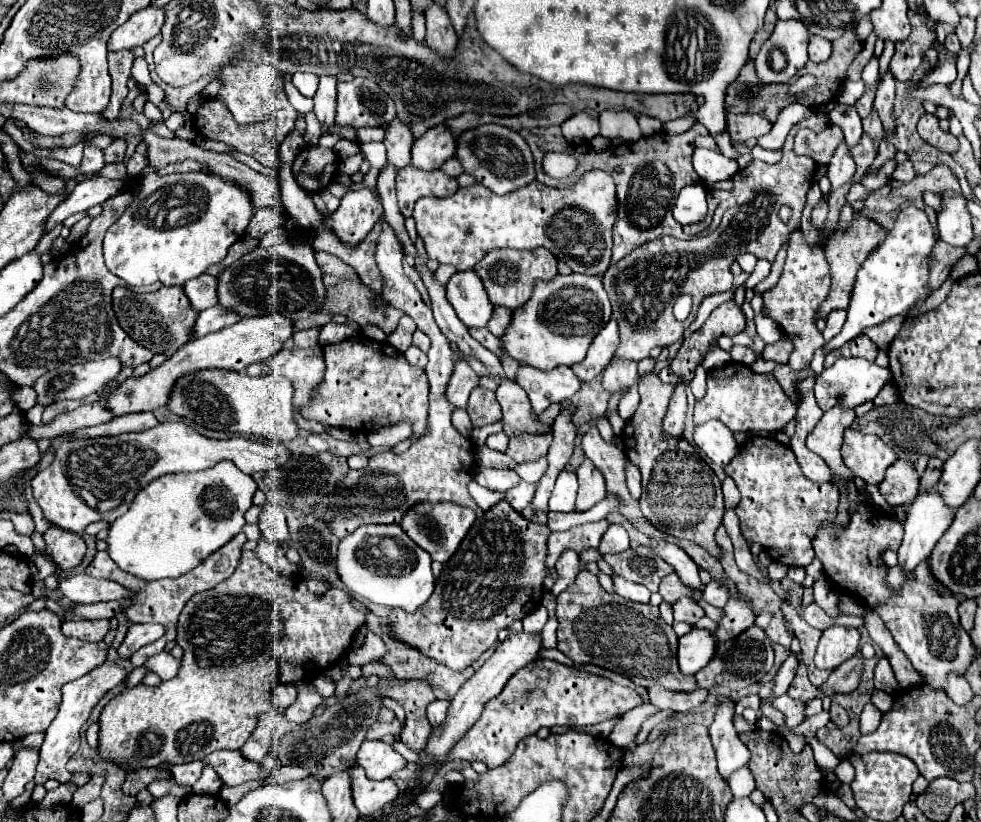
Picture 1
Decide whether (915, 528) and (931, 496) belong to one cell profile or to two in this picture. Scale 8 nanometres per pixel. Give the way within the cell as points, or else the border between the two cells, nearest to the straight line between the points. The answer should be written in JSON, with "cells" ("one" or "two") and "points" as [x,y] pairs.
{"cells":"one","points":[[928,513]]}

